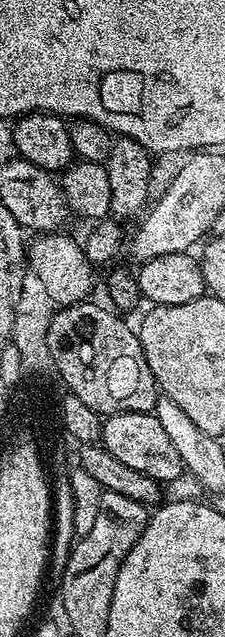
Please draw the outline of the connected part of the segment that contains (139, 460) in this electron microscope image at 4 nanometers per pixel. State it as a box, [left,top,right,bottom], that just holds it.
[101,412,185,484]

